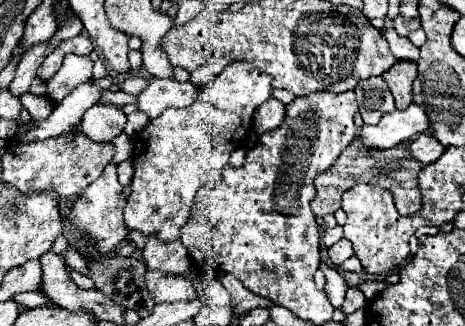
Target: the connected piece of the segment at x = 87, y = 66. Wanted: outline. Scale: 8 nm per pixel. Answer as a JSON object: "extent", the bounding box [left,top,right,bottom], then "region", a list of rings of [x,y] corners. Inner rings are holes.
{"extent":[47,55,93,103],"region":[[[65,55],[65,61],[61,69],[47,81],[47,95],[55,103],[59,103],[63,97],[67,97],[77,85],[91,79],[93,61],[89,57],[81,55]]]}

